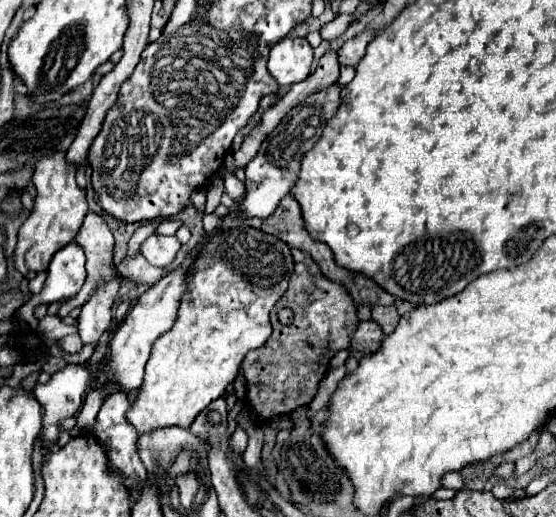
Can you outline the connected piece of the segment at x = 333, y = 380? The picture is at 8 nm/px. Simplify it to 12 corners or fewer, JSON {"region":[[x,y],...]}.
{"region":[[344,365],[333,368],[321,380],[309,404],[311,410],[327,406],[339,380],[346,375]]}

